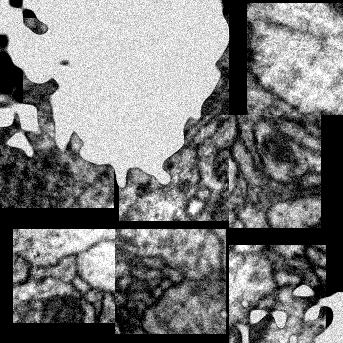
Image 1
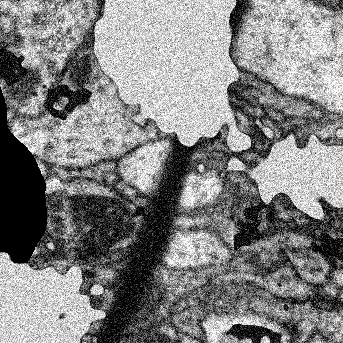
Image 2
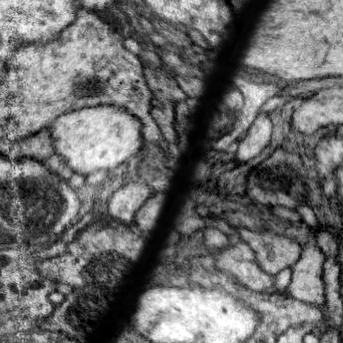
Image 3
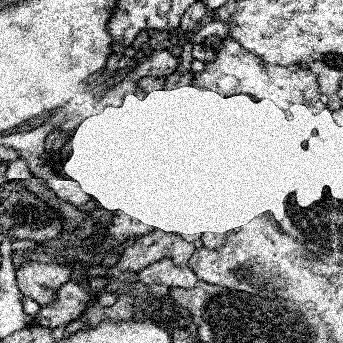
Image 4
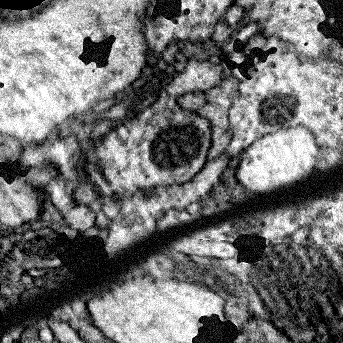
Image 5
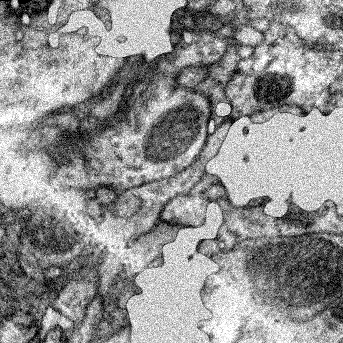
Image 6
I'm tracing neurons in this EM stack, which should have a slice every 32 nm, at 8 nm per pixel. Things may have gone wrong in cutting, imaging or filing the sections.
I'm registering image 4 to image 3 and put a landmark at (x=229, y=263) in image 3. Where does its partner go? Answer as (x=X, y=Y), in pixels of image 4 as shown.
(x=87, y=303)

